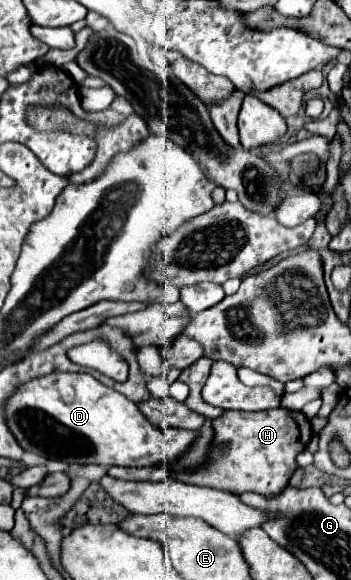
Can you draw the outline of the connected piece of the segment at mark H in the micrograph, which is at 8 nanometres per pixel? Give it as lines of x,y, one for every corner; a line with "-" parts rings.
269,409
269,411
225,411
213,421
215,441
209,453
209,463
195,473
173,475
187,483
213,485
231,493
255,491
265,497
279,493
297,469
295,457
311,439
311,425
299,411

